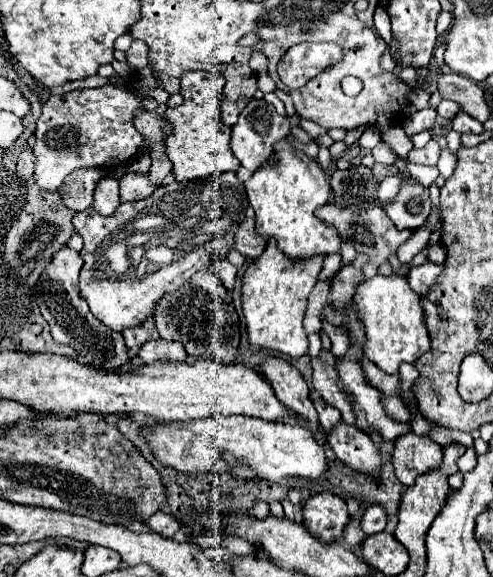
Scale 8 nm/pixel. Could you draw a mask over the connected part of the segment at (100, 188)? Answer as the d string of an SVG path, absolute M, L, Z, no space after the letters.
M105 176L97 182L95 194L93 194L93 208L101 216L109 216L119 206L119 182L111 176Z

